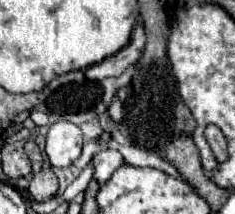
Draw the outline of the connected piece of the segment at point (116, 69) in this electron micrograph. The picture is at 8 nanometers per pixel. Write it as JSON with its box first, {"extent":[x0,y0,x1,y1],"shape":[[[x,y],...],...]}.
{"extent":[85,22,145,80],"shape":[[[137,22],[135,30],[131,34],[131,42],[123,50],[119,50],[117,54],[105,58],[103,62],[99,62],[95,66],[89,66],[85,70],[85,74],[89,80],[103,80],[107,76],[119,76],[131,64],[135,64],[139,60],[139,56],[143,54],[143,48],[145,48],[145,30],[143,30],[143,24]]]}

